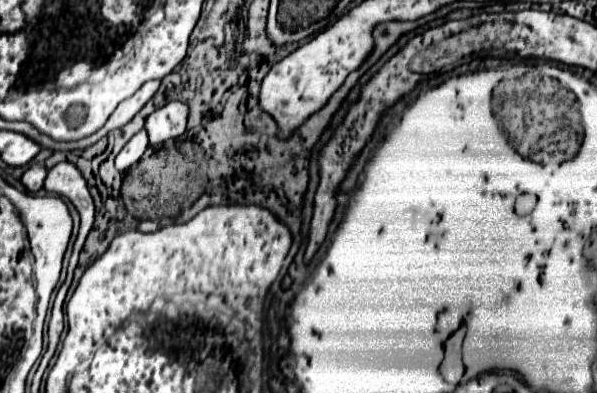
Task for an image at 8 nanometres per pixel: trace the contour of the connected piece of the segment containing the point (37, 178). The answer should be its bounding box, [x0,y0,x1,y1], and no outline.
[22,164,48,192]

